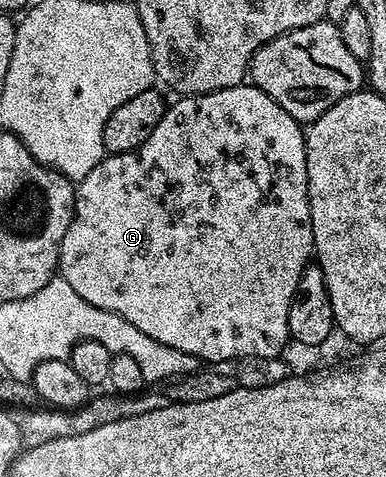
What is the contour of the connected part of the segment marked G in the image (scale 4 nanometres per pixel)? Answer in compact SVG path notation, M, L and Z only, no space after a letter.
M253 85L229 87L228 89L213 91L207 95L187 95L175 98L175 100L175 103L173 100L167 106L160 125L156 125L156 129L152 129L148 141L141 143L134 151L107 154L100 161L100 165L96 165L96 169L92 169L92 173L88 173L88 177L84 177L77 184L74 197L74 216L68 225L68 233L64 233L64 241L60 245L60 257L58 258L60 278L68 281L68 285L72 285L72 289L76 289L76 293L80 293L80 297L84 297L84 301L88 301L88 305L96 305L96 309L108 309L112 313L124 317L124 321L132 321L132 325L136 325L136 329L148 333L148 337L152 337L155 341L161 341L163 345L172 345L172 349L180 349L180 353L188 353L199 359L199 361L206 362L207 359L210 365L217 365L225 359L248 357L249 355L277 359L283 354L282 350L285 349L286 343L291 342L290 330L288 329L288 313L302 271L311 262L314 255L314 234L312 233L310 198L308 197L308 169L306 168L306 137L303 124L297 123L292 116L284 113L284 109L280 109L280 105L276 105L276 101L272 101L272 97L268 97L268 93L264 93L259 87Z

